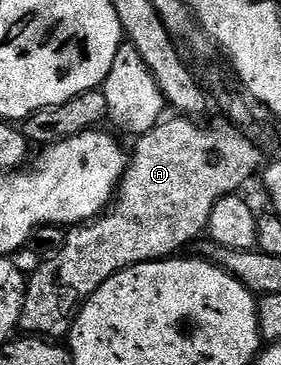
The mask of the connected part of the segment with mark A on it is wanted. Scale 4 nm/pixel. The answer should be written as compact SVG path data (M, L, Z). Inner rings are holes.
M168 117L135 140L136 148L130 151L115 202L100 218L71 228L65 234L68 236L65 237L60 252L53 259L46 260L33 275L27 276L20 314L21 332L71 331L72 323L86 300L99 287L106 285L110 277L139 263L175 256L183 252L180 250L187 243L195 244L207 232L210 213L216 202L228 195L237 194L241 190L239 187L246 186L255 175L257 178L262 167L260 151L248 140L249 136L245 132L227 121L221 122L221 127L203 127L200 123L203 122L192 117Z

